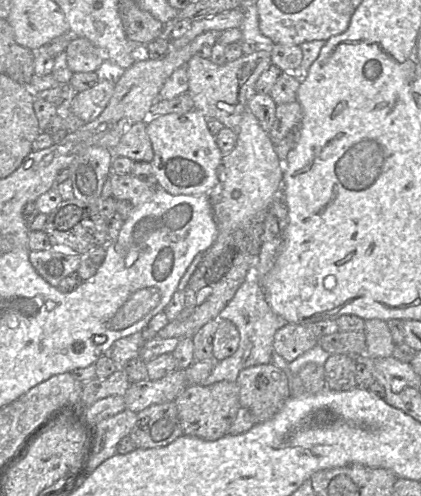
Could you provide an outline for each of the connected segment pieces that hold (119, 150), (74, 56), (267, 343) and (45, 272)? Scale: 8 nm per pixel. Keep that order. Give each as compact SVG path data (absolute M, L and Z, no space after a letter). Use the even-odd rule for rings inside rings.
M140 121L129 126L112 151L114 156L127 157L134 162L151 162L154 152L146 122Z
M74 37L65 52L73 73L97 71L108 60L107 52L85 37Z
M255 274L249 275L241 284L233 298L219 313L218 320L220 319L227 319L235 324L240 334L239 346L233 355L216 363L210 375L200 383L203 386L223 380L235 382L241 370L257 364L270 363L274 352L275 333L287 324L287 321L272 311Z
M51 247L46 250L30 250L29 260L37 273L52 286L70 274L77 272L83 256L69 253L68 248Z

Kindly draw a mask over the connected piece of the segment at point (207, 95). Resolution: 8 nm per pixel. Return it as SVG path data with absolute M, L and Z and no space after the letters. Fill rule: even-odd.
M260 49L250 55L242 55L235 61L217 65L199 55L193 57L186 64L189 89L194 110L204 114L207 119L216 118L225 127L238 130L247 101L255 94L255 83L260 75L272 65L271 51Z

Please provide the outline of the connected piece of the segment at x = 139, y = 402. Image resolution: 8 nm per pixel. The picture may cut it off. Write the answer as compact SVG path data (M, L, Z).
M177 368L158 380L131 383L124 394L126 409L138 413L151 405L174 401L188 385L185 370Z

